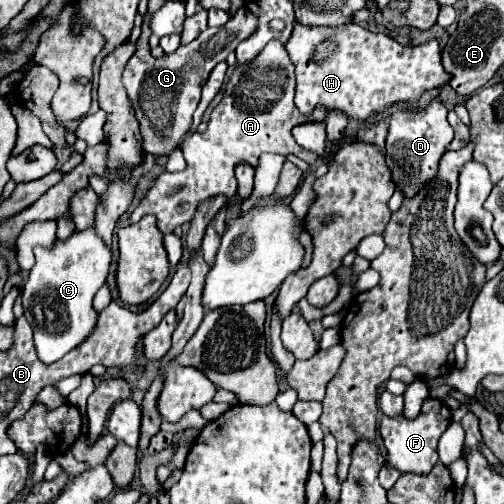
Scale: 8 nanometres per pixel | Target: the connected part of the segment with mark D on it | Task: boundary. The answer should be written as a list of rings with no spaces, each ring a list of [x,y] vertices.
[[[432,102],[422,112],[396,112],[390,118],[388,138],[386,138],[386,162],[392,170],[394,184],[406,198],[414,198],[422,186],[432,182],[440,168],[440,158],[446,154],[454,130],[446,120],[446,108],[442,102]]]

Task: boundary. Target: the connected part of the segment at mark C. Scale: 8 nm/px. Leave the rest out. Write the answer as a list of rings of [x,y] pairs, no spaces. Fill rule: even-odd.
[[[94,228],[74,232],[68,240],[58,240],[52,250],[36,248],[36,264],[30,270],[28,282],[24,284],[22,302],[24,316],[34,330],[34,344],[38,352],[56,352],[56,330],[48,330],[48,314],[66,314],[68,326],[64,334],[72,334],[72,346],[80,346],[96,328],[98,312],[92,306],[96,292],[104,286],[110,272],[112,254],[94,232]],[[30,310],[30,314],[28,314]]]

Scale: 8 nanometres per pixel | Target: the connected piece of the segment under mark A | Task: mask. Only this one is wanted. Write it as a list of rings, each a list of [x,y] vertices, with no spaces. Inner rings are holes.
[[[278,40],[268,42],[268,46],[260,52],[260,56],[248,66],[236,66],[234,74],[226,84],[222,102],[212,110],[206,132],[194,132],[182,144],[182,152],[188,162],[186,170],[160,174],[156,178],[156,184],[148,190],[146,198],[132,212],[130,220],[136,224],[142,216],[154,214],[158,218],[158,228],[162,234],[168,234],[176,226],[192,222],[200,202],[214,198],[218,194],[232,198],[238,190],[236,176],[234,176],[236,164],[250,162],[252,166],[256,166],[264,150],[270,150],[270,154],[282,154],[282,156],[296,154],[298,158],[306,160],[310,166],[316,164],[318,156],[298,146],[290,130],[292,126],[302,122],[324,120],[326,110],[316,110],[312,118],[304,118],[294,104],[294,88],[296,88],[294,64],[286,48]]]

